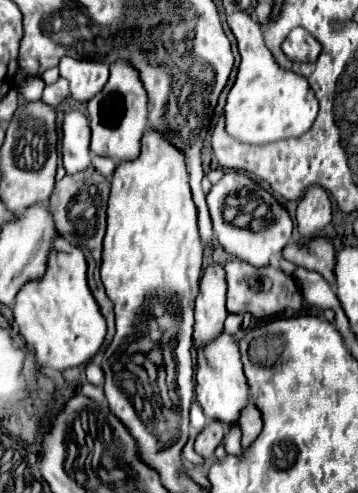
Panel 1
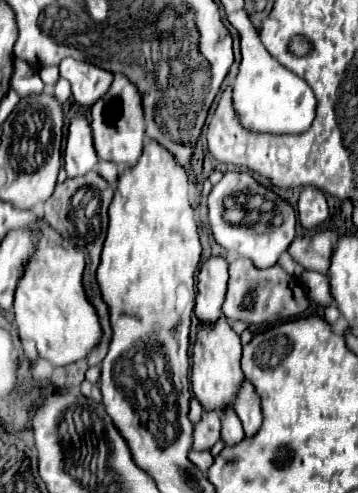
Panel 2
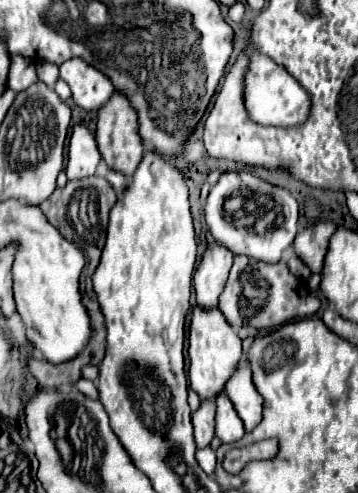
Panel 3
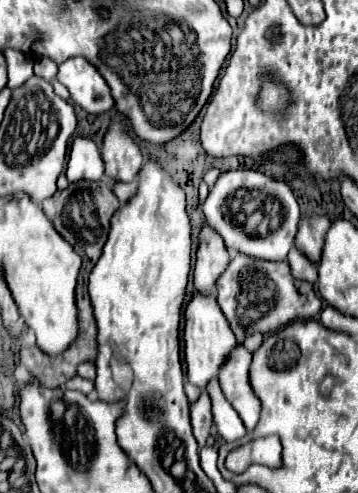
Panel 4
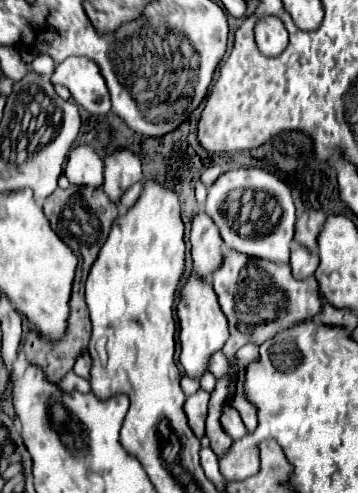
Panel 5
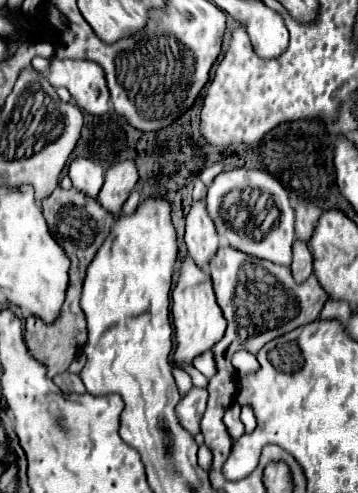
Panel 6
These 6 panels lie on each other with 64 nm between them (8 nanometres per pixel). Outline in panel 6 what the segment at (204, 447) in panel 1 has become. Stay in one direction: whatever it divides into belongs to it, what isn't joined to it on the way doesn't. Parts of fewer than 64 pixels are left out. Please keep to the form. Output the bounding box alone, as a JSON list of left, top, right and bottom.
[176,388,208,434]

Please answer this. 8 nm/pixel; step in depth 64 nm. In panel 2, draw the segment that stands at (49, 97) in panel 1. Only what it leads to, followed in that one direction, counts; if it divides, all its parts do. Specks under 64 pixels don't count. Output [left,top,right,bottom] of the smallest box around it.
[52,78,70,104]

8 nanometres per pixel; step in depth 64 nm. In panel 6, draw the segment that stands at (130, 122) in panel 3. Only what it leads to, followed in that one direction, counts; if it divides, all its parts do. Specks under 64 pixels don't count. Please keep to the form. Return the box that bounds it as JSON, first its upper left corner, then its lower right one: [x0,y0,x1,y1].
[98,160,138,216]

